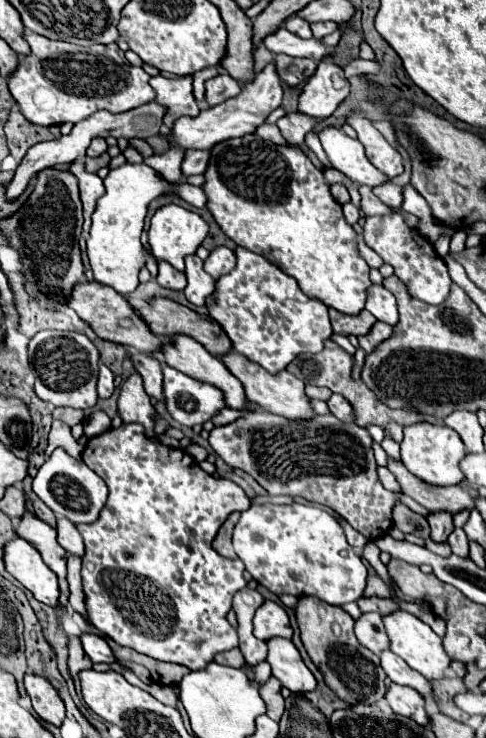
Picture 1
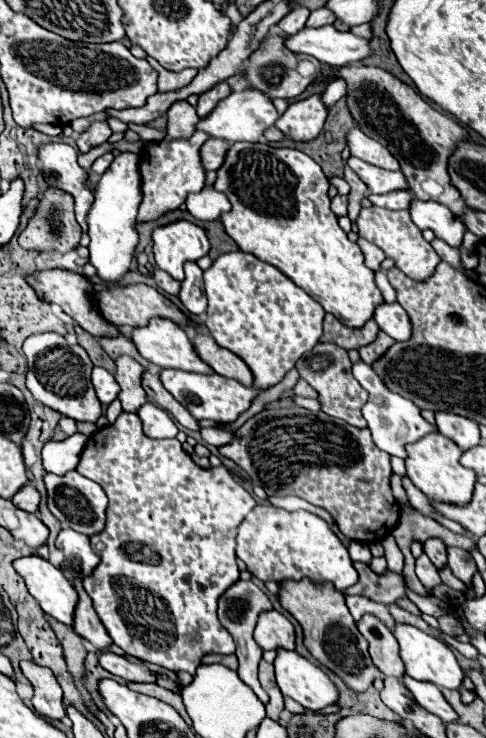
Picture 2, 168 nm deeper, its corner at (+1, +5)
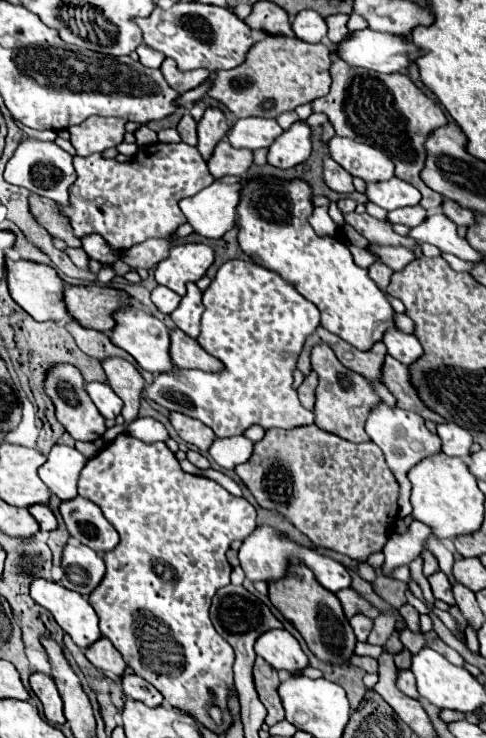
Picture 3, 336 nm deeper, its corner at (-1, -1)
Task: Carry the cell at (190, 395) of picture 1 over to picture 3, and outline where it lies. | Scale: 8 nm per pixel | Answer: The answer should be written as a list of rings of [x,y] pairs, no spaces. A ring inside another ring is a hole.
[[[229,260],[217,270],[217,276],[203,292],[203,306],[205,312],[201,318],[201,334],[197,336],[197,340],[205,351],[223,361],[225,370],[209,374],[177,368],[169,374],[157,374],[153,384],[145,386],[145,396],[169,412],[177,410],[185,416],[201,420],[219,438],[243,434],[251,424],[285,430],[313,424],[313,412],[301,406],[297,392],[293,390],[293,370],[297,366],[297,358],[303,350],[305,340],[319,326],[319,308],[307,298],[303,298],[279,274],[245,260]]]

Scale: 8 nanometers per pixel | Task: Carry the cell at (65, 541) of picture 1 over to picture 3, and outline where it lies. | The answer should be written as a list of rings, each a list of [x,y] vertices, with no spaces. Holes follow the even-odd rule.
[[[67,544],[63,548],[61,568],[65,572],[61,584],[81,596],[87,596],[105,574],[103,558],[83,544]]]

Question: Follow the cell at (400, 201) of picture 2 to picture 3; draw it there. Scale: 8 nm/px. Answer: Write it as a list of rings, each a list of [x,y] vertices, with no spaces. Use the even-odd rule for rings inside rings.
[[[407,206],[407,208],[397,208],[387,212],[387,220],[395,222],[395,224],[405,224],[415,228],[419,222],[423,222],[423,218],[427,216],[427,212],[421,206]]]

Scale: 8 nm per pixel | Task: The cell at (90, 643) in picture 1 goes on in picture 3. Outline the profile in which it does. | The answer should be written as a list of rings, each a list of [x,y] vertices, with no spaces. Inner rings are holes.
[[[123,674],[121,676],[121,684],[123,684],[123,692],[133,698],[143,702],[145,706],[159,706],[163,704],[163,696],[159,690],[155,690],[155,686],[151,686],[147,680],[143,680],[137,674]]]

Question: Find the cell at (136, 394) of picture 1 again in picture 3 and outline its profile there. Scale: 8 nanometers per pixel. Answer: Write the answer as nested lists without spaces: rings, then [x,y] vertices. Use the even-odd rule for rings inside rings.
[[[107,358],[101,364],[103,364],[103,370],[107,374],[107,382],[111,384],[113,392],[123,400],[121,414],[125,418],[125,423],[107,428],[102,436],[105,441],[111,442],[139,416],[141,392],[145,388],[145,378],[131,362],[127,362],[123,358]]]

